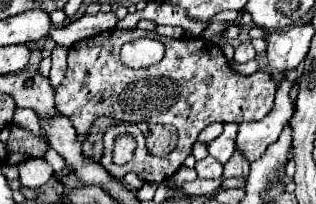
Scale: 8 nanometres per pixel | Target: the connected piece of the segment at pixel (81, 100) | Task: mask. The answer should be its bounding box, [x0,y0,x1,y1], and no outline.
[55,29,275,183]

